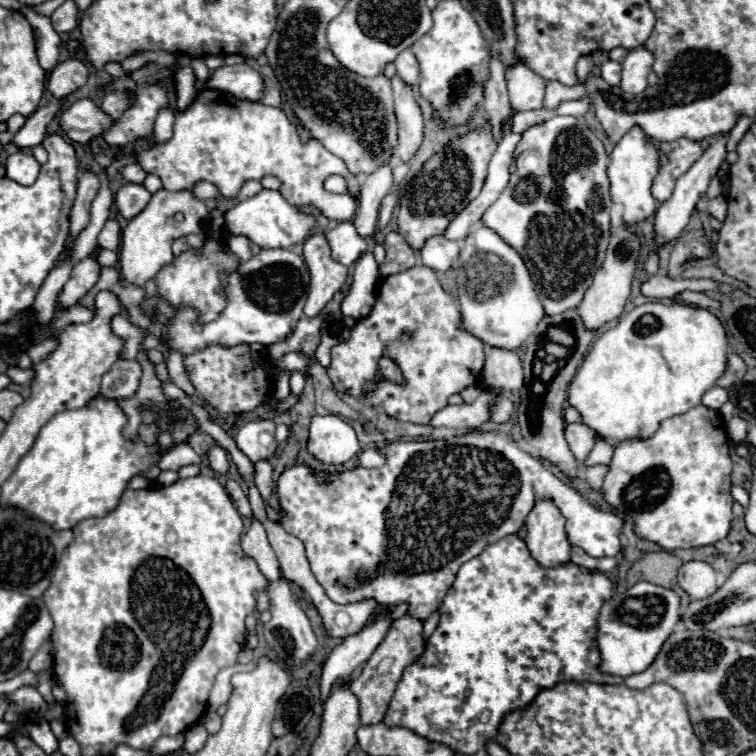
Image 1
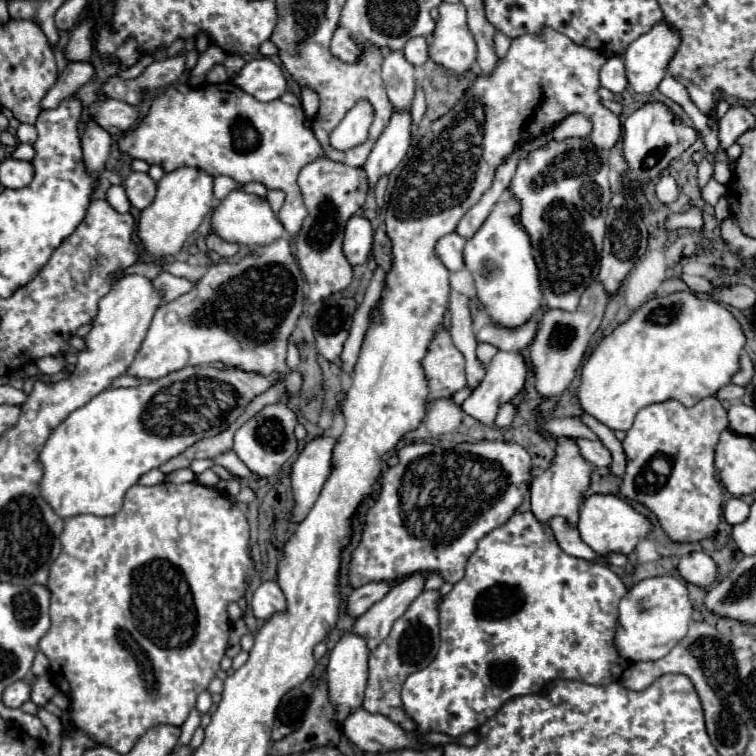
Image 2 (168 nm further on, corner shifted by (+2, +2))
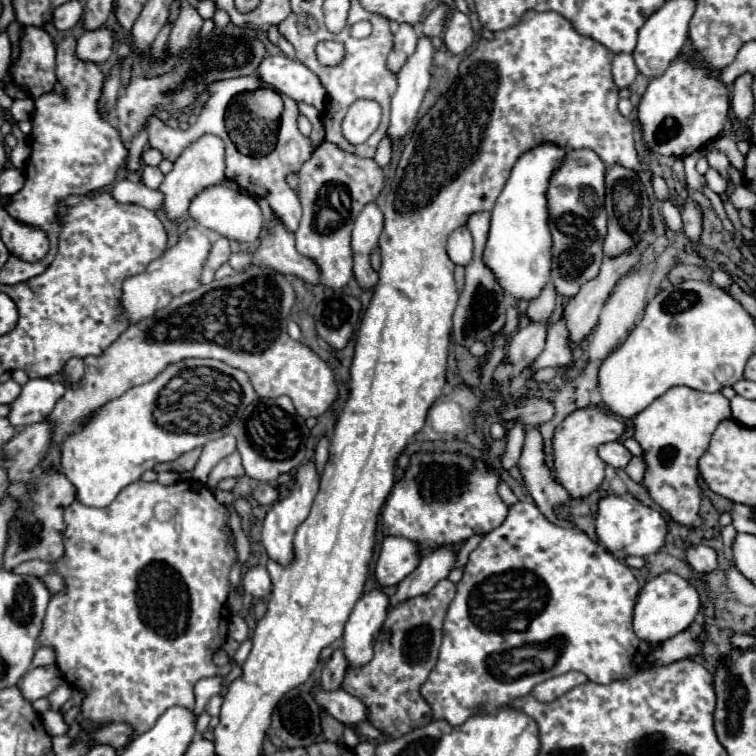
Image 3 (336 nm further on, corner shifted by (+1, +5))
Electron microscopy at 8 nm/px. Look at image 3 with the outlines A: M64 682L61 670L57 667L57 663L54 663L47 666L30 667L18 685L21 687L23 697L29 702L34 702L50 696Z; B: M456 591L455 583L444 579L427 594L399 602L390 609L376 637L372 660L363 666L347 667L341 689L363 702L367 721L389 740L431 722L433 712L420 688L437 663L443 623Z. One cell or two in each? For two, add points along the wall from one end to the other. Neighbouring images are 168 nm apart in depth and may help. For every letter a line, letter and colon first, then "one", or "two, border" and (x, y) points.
A: one
B: one

